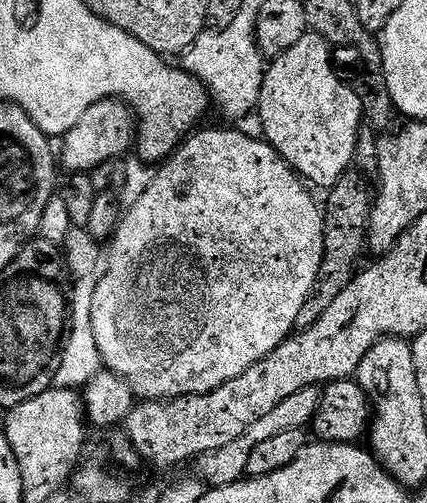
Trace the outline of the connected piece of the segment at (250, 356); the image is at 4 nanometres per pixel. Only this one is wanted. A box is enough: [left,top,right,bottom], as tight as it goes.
[92,128,324,402]

